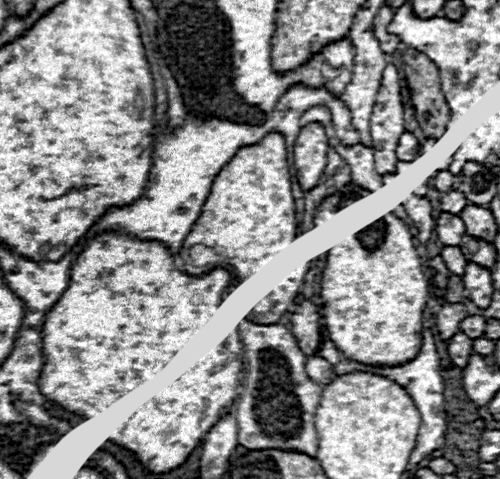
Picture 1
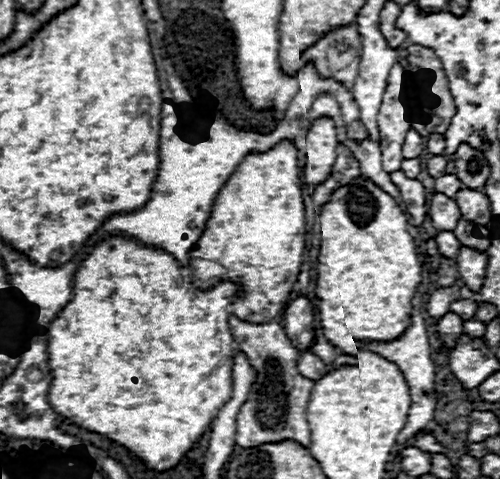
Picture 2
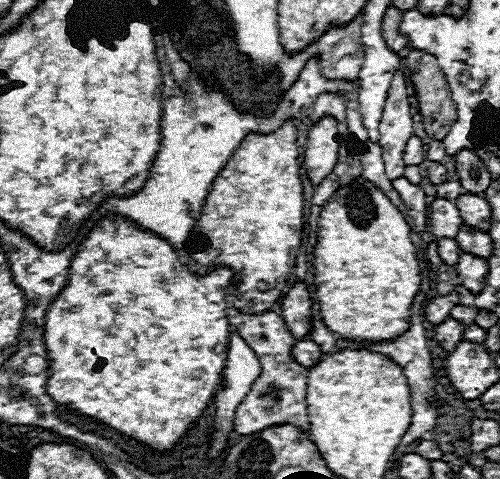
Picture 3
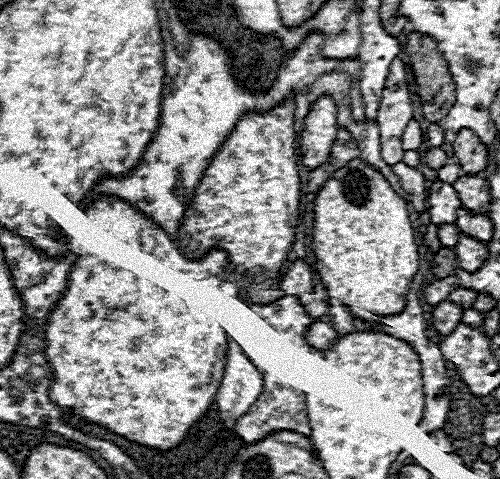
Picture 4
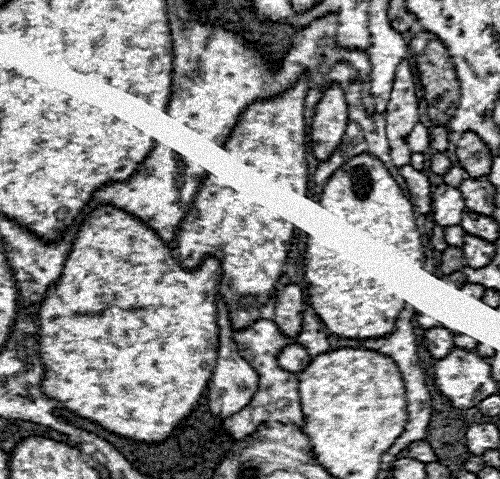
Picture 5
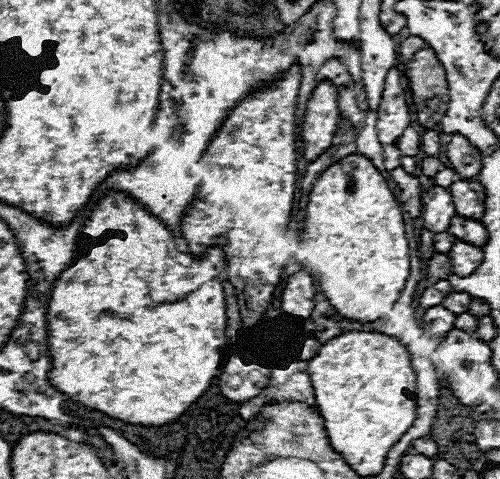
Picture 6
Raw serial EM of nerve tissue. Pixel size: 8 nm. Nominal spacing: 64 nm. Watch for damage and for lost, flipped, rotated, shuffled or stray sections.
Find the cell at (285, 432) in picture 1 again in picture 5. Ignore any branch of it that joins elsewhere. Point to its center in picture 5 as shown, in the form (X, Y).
(278, 394)

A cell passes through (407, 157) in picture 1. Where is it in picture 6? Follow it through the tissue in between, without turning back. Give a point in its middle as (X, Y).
(410, 145)

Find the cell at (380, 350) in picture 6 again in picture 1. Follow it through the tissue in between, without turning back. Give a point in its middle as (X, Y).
(368, 429)

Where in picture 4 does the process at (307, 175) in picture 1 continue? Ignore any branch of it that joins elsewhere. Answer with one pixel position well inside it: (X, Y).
(318, 135)

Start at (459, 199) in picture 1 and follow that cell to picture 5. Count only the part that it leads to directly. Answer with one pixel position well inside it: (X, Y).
(455, 177)

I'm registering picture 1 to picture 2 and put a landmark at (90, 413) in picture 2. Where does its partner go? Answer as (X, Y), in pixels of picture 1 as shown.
(80, 395)

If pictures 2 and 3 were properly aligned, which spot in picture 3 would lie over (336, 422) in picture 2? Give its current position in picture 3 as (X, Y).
(335, 413)

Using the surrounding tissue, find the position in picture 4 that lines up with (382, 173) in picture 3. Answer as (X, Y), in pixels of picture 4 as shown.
(380, 161)

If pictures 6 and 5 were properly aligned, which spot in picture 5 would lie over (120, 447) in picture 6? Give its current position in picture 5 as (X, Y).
(110, 453)

